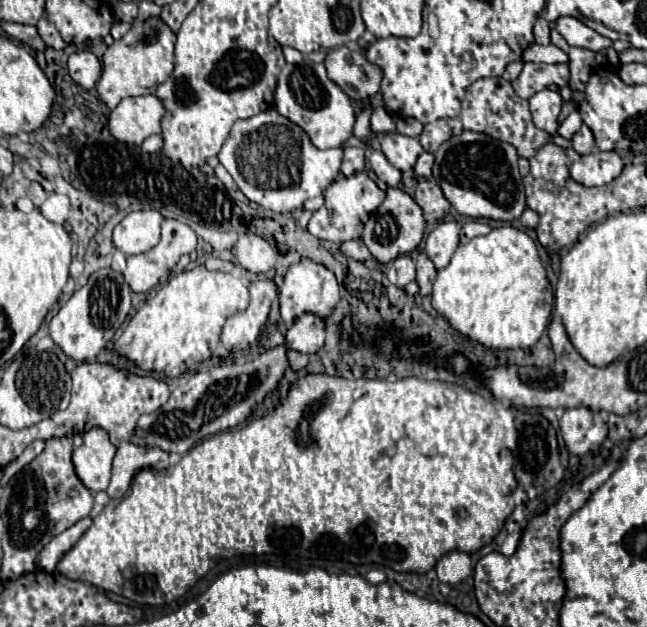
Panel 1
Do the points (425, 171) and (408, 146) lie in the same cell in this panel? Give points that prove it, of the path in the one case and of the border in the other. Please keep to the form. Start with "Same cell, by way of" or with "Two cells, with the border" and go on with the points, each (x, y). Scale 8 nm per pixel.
Two cells, with the border (413, 170), (413, 167), (415, 166), (415, 163), (417, 162), (419, 155), (422, 155), (424, 152)

